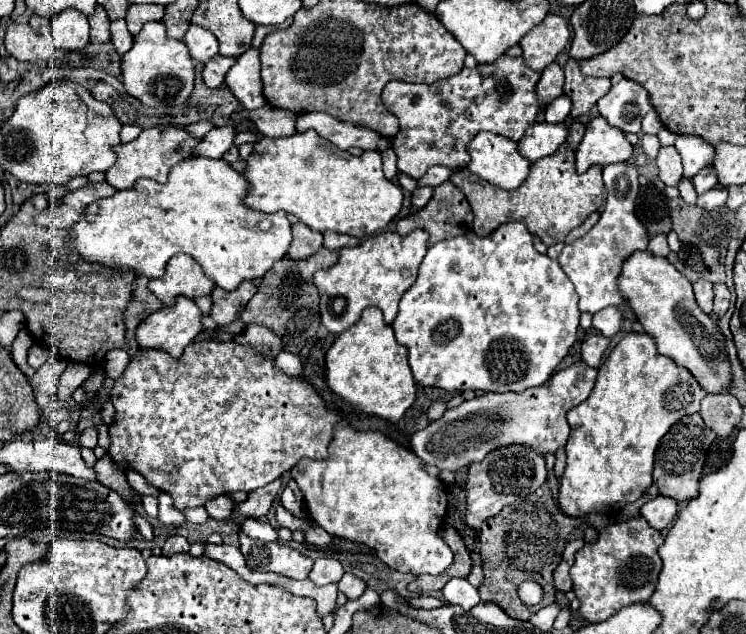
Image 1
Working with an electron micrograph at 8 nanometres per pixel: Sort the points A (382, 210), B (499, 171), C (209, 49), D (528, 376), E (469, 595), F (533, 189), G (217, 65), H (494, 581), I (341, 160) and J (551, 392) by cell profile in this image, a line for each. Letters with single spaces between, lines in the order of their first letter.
A I
B
C
D
E
F
G
H
J

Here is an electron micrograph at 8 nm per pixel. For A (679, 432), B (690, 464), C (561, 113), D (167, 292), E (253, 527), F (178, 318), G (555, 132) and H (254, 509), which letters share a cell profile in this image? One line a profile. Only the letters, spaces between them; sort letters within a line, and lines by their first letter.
A B
C
D
E
F
G
H

